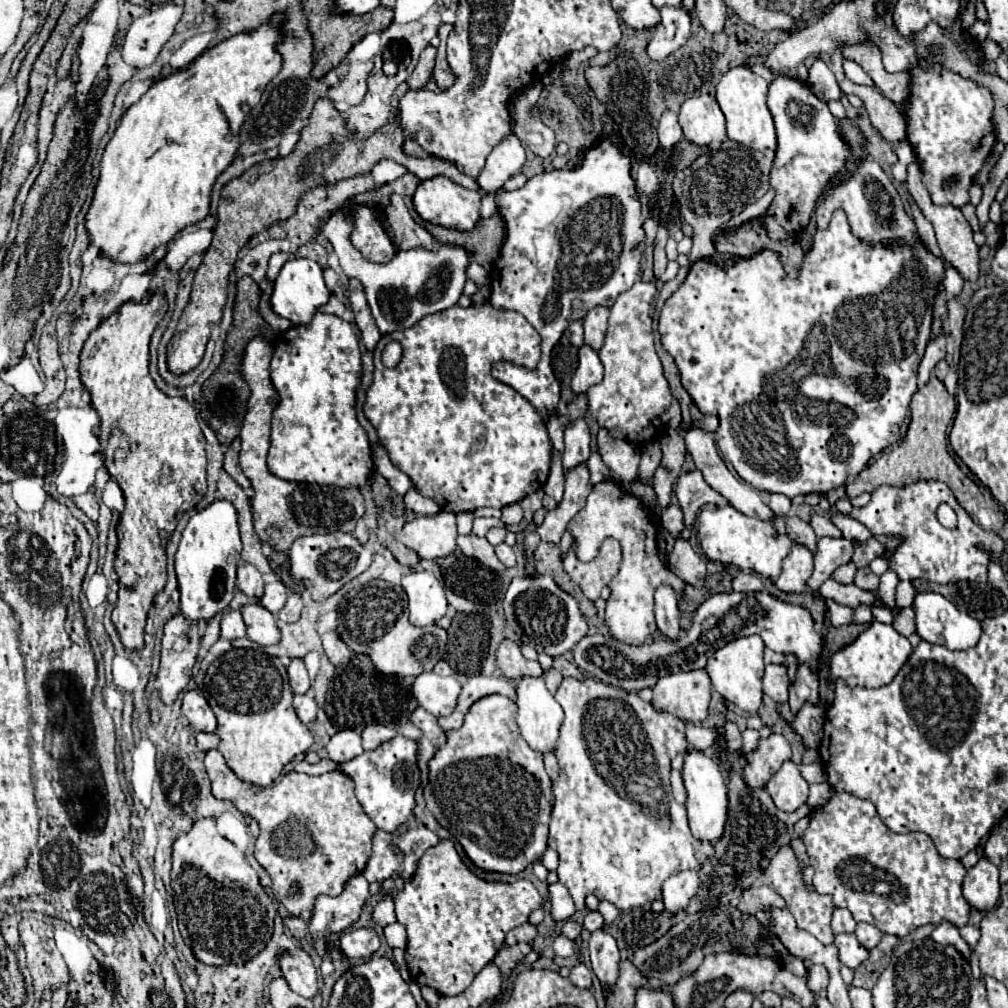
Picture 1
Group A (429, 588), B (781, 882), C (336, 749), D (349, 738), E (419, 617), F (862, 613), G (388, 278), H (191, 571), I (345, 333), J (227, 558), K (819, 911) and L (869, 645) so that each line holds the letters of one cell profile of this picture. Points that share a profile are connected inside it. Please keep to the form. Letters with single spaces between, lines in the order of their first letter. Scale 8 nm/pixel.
A E
B K
C D
F
G
H J
I
L

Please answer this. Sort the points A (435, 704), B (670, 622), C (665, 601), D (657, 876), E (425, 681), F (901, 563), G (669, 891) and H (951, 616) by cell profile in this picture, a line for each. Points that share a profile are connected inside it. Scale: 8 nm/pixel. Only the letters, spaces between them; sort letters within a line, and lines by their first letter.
A E
B C
D
F
G
H

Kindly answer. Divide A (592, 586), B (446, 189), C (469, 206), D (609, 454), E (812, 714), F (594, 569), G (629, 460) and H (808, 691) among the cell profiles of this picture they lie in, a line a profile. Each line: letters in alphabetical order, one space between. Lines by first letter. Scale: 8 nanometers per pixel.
A F
B C
D G
E
H

